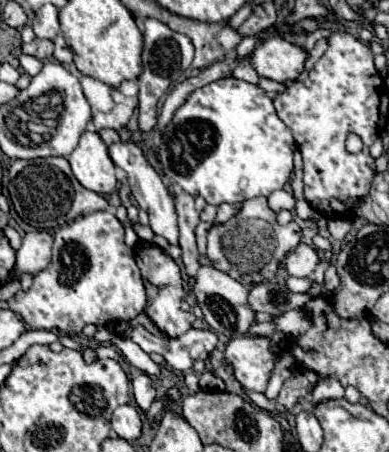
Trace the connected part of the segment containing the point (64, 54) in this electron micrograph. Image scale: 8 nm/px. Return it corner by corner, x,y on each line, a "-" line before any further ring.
59,35
57,39
55,39
55,53
53,53
53,57
57,59
57,61
61,61
61,63
71,63
73,59
73,53
71,53
71,49
65,45
65,39
63,39
63,35

